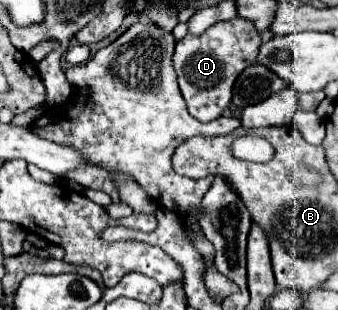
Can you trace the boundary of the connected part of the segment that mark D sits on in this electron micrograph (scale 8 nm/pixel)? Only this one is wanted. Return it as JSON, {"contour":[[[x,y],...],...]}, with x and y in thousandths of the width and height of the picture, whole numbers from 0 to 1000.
{"contour":[[[692,58],[657,77],[633,77],[598,116],[550,116],[521,142],[509,200],[527,245],[533,297],[556,335],[556,361],[592,387],[621,394],[675,348],[686,316],[686,277],[704,239],[757,200],[769,155],[763,97],[751,77],[716,58]]]}

